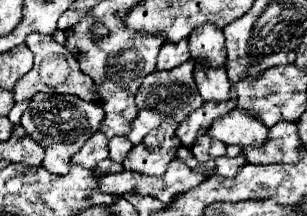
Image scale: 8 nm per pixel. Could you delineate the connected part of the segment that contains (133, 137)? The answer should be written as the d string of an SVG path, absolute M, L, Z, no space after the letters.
M188 60L184 64L180 64L180 68L172 68L172 72L152 72L152 76L144 78L144 84L140 86L138 94L136 94L136 104L138 104L138 118L136 124L132 126L132 132L128 134L128 140L136 146L142 142L142 138L152 130L160 126L160 120L164 118L172 118L176 122L184 122L188 118L190 112L194 112L204 100L198 94L196 82L192 78L192 70L194 70L194 60Z

